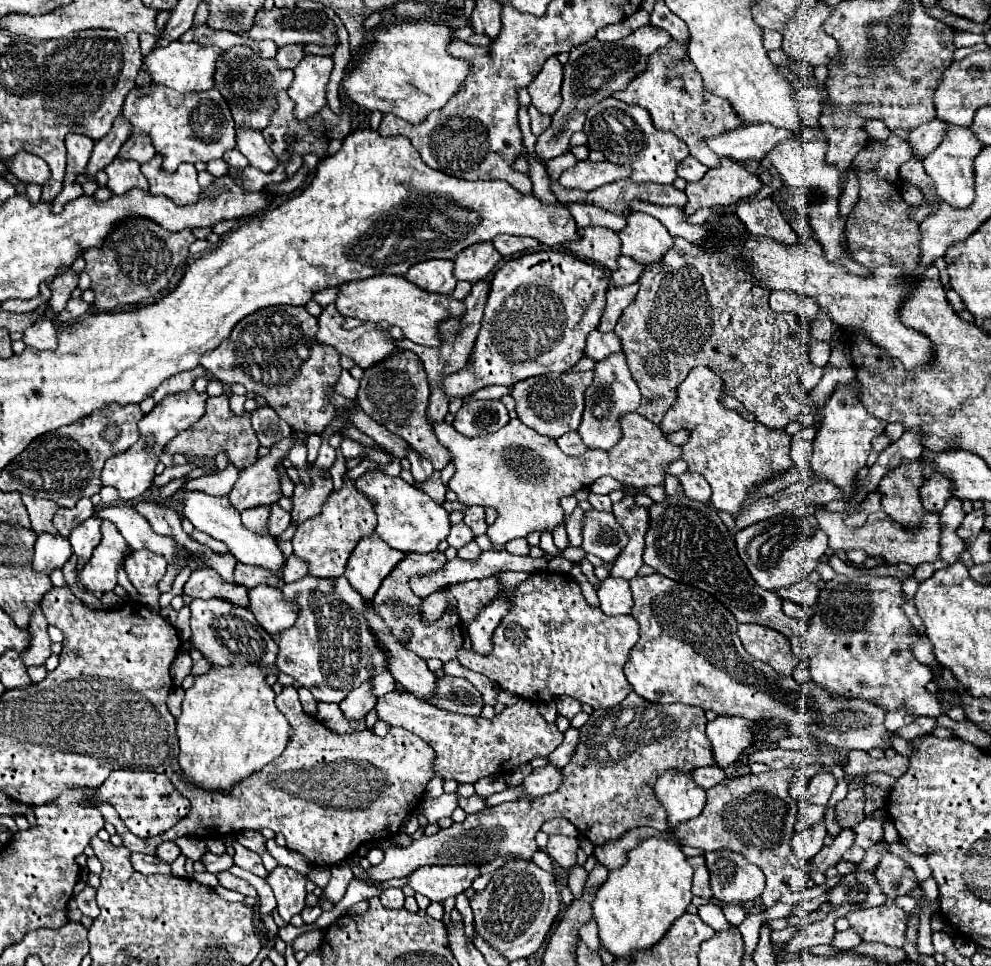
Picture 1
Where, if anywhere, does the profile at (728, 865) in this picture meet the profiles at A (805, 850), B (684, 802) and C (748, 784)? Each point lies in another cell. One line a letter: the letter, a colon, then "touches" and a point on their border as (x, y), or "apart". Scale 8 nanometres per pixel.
A: apart
B: apart
C: touches (741, 855)

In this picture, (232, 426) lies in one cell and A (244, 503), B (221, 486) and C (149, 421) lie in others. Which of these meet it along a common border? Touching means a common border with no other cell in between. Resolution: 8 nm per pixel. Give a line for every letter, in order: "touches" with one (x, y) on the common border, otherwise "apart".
A: touches (250, 465)
B: touches (235, 466)
C: touches (189, 426)

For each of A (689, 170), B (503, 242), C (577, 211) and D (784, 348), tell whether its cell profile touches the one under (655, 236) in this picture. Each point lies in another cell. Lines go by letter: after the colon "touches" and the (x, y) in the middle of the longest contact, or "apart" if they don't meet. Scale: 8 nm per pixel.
A: apart
B: apart
C: touches (625, 224)
D: touches (663, 254)

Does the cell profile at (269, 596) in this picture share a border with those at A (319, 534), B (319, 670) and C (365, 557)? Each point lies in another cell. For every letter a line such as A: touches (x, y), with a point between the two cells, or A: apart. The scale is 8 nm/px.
A: apart
B: touches (296, 611)
C: apart

